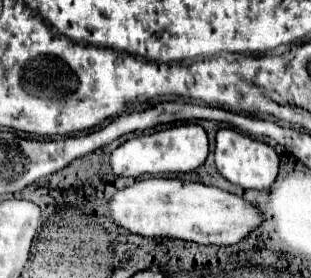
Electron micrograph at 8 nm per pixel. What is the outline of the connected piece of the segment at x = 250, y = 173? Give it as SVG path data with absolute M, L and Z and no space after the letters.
M224 128L224 130L218 130L216 134L216 168L218 172L230 180L232 184L236 186L242 186L244 190L246 188L256 188L256 190L264 190L268 186L272 186L272 182L276 180L278 176L278 166L280 166L280 158L278 154L274 152L274 148L270 148L268 144L248 136L248 134L242 134L234 128Z

